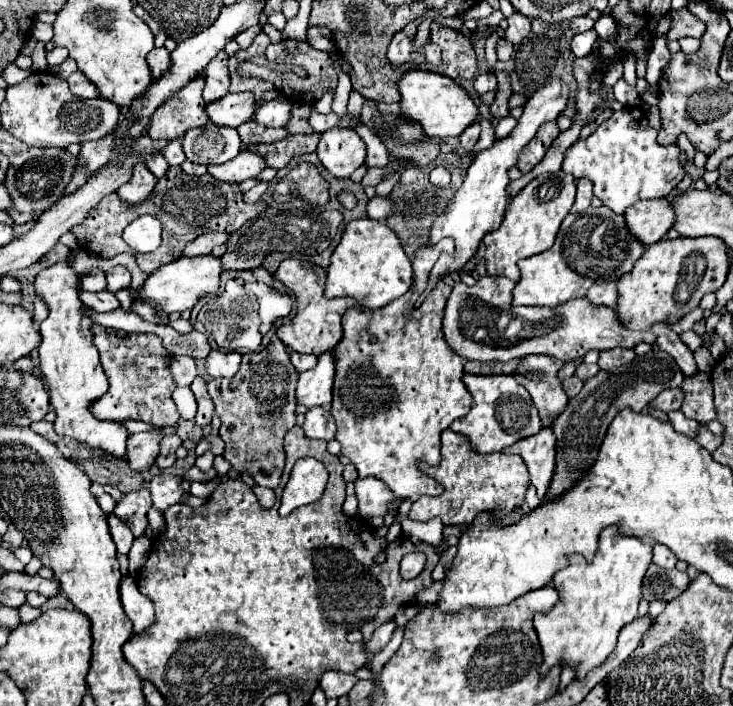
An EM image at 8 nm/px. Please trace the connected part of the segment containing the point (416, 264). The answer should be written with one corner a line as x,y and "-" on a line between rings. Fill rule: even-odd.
441,239
435,245
423,245
415,251
413,259
413,285
397,301
381,309
347,309
343,315
343,339
333,349
335,381
333,381
333,407
331,413
337,421
335,439
341,443
341,453
357,467
359,477
377,477
403,499
417,499
421,495
441,495
443,487
415,467
417,459
429,465
439,463
439,435
455,419
469,413
473,397
463,385
463,357
457,355
443,337
443,309
451,287
439,281
425,301
415,307
419,295
427,289
429,271
441,253
455,253
453,239

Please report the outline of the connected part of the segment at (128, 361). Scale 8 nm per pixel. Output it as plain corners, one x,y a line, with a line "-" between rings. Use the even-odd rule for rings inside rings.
97,325
97,349
109,381
109,391
89,405
89,411
97,419
139,419
157,427
175,425
179,421
179,411
175,407
175,401
171,399
171,393
175,391
175,383
169,375
171,355
161,345
161,339
157,335
127,333

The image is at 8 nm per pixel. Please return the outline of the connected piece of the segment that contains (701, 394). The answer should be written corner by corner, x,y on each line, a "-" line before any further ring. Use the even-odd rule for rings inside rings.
699,371
697,375
687,377
685,383
681,383
681,389
685,391
685,403
681,407
685,417
699,423
717,419
717,409
713,403
713,383
707,373

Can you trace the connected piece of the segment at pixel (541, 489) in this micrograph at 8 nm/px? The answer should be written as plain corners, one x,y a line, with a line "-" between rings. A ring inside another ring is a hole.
541,429
537,435
517,441
509,449
505,449
509,453
519,453
523,457
539,499
547,495
555,473
555,455
557,455
555,443
557,443
555,433
551,429

